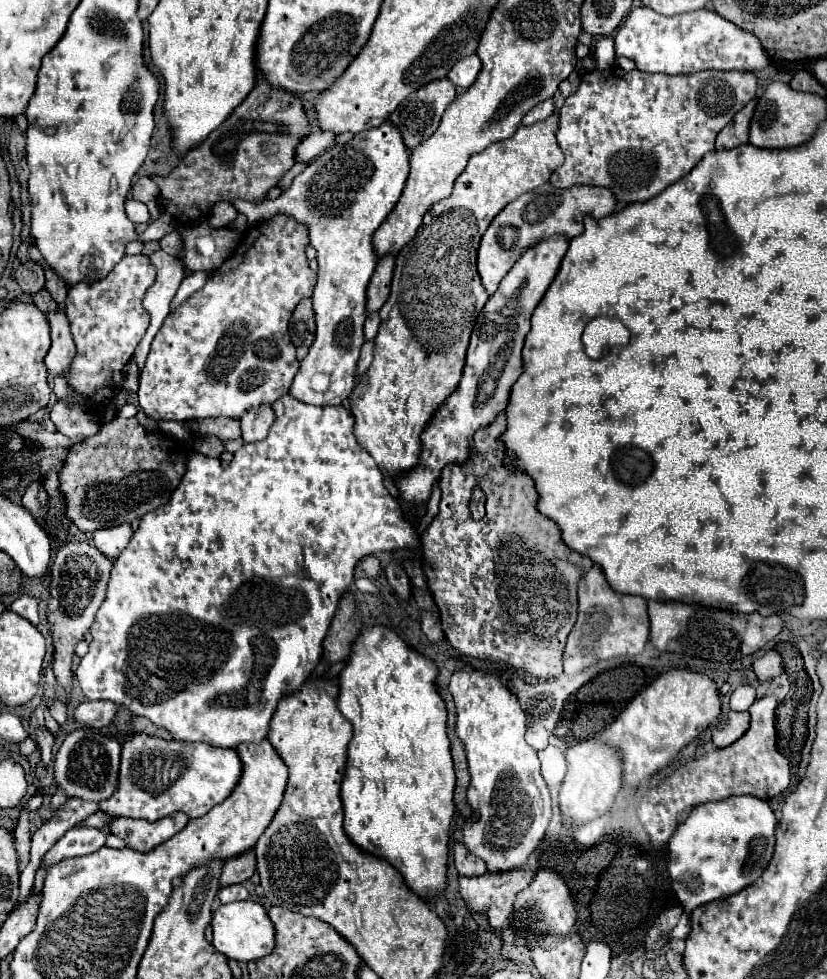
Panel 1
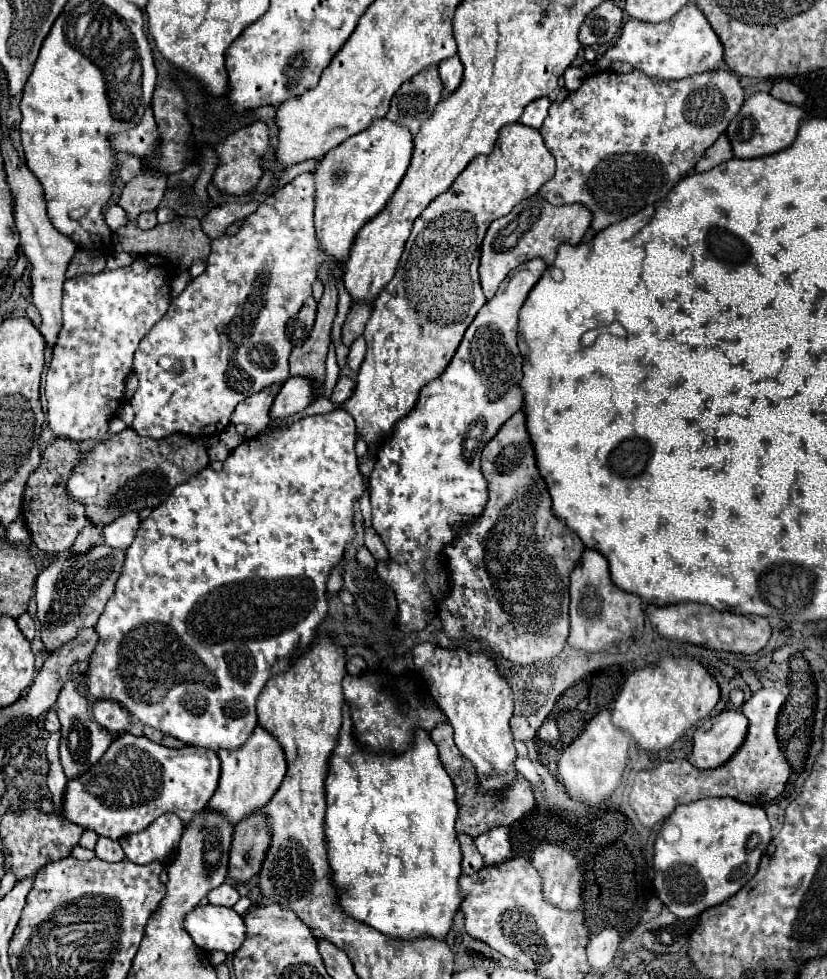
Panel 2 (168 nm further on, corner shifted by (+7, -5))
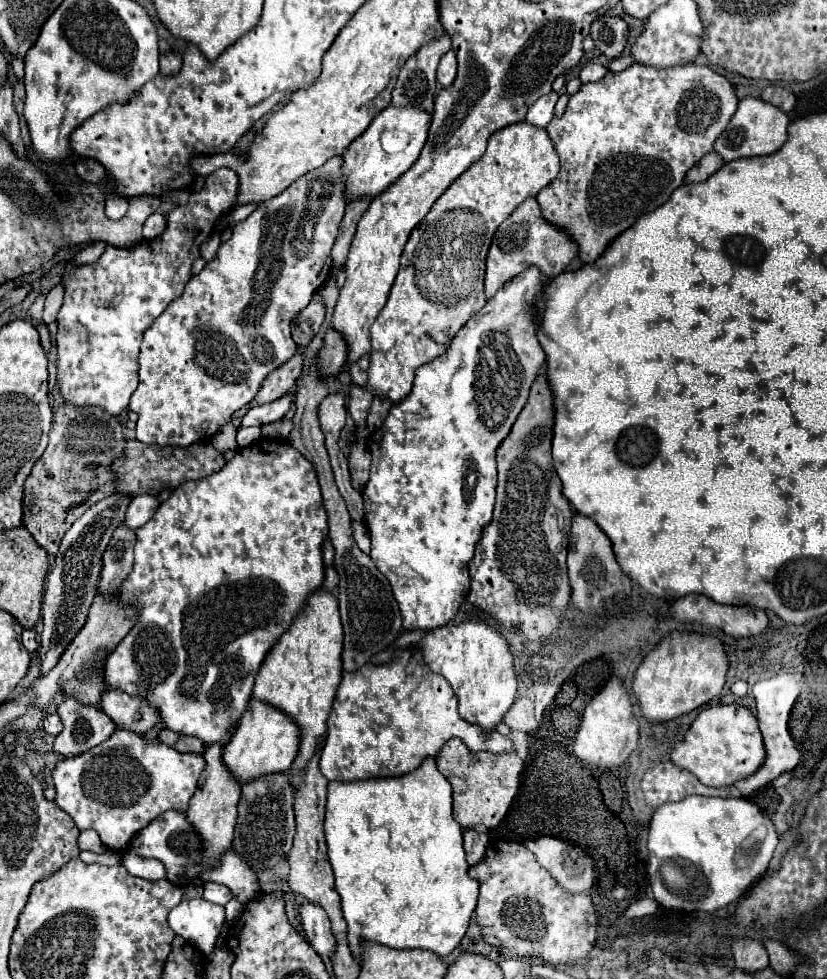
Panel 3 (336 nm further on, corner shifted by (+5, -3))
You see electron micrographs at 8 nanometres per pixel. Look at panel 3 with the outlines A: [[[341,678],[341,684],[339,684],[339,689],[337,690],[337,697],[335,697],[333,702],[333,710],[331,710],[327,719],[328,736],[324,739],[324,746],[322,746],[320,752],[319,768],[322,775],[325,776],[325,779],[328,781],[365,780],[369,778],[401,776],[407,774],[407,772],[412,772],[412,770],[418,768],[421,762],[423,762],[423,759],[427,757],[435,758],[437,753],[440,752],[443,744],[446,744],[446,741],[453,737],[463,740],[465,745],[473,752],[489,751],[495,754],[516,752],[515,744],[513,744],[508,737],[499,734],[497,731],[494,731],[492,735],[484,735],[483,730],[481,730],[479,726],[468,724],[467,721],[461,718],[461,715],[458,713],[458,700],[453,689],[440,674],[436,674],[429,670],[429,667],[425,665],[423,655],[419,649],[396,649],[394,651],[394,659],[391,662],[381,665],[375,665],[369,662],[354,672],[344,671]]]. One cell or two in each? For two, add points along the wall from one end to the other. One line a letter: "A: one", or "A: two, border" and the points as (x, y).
A: one

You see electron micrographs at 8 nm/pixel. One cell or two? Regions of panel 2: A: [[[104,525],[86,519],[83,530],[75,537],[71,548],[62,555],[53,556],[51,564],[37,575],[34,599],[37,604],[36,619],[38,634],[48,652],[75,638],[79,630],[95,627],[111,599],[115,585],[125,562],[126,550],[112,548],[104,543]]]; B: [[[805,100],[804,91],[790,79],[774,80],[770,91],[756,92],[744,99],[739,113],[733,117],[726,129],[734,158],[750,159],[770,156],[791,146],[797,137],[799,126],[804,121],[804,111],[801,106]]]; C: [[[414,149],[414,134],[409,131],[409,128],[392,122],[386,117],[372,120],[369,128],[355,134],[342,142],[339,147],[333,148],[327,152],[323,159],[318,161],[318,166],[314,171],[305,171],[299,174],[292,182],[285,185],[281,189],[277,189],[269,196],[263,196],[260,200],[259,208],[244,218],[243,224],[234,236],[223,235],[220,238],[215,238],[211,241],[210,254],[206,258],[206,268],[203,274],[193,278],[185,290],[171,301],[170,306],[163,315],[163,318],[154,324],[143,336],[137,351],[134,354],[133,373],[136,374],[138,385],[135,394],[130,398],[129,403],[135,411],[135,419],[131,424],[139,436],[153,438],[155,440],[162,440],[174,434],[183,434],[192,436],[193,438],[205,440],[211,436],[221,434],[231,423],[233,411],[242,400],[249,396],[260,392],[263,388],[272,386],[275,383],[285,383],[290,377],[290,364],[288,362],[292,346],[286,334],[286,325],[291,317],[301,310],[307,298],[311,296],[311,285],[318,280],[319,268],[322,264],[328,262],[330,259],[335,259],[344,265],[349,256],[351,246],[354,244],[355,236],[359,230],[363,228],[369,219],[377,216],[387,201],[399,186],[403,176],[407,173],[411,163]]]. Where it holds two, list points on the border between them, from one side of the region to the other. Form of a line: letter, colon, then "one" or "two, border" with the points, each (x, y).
A: two, border (103, 543), (100, 542), (94, 545), (80, 555), (66, 552)
B: two, border (767, 93), (777, 100), (800, 107)
C: two, border (314, 171), (315, 202), (313, 224), (319, 246), (329, 259)

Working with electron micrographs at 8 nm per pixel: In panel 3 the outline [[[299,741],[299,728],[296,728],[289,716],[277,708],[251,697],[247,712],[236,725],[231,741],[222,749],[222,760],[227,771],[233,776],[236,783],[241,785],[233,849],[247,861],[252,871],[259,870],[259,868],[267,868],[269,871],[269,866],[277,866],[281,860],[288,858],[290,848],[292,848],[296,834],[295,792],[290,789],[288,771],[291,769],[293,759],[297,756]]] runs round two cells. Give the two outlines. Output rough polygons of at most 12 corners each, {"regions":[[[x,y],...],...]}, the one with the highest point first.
{"regions":[[[251,697],[222,760],[242,786],[288,773],[299,728]],[[288,773],[241,786],[233,849],[252,871],[288,858]]]}

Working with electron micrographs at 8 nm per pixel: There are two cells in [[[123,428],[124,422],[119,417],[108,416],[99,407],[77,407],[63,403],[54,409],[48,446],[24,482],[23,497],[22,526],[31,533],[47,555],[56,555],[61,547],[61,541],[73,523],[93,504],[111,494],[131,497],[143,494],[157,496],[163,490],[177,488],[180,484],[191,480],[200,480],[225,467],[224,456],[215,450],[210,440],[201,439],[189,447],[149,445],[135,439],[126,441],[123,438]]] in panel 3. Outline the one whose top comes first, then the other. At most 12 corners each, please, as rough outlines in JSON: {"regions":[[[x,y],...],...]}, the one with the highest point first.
{"regions":[[[54,409],[24,482],[22,526],[47,555],[114,494],[124,422]],[[206,439],[189,447],[128,440],[114,493],[157,496],[221,471]]]}

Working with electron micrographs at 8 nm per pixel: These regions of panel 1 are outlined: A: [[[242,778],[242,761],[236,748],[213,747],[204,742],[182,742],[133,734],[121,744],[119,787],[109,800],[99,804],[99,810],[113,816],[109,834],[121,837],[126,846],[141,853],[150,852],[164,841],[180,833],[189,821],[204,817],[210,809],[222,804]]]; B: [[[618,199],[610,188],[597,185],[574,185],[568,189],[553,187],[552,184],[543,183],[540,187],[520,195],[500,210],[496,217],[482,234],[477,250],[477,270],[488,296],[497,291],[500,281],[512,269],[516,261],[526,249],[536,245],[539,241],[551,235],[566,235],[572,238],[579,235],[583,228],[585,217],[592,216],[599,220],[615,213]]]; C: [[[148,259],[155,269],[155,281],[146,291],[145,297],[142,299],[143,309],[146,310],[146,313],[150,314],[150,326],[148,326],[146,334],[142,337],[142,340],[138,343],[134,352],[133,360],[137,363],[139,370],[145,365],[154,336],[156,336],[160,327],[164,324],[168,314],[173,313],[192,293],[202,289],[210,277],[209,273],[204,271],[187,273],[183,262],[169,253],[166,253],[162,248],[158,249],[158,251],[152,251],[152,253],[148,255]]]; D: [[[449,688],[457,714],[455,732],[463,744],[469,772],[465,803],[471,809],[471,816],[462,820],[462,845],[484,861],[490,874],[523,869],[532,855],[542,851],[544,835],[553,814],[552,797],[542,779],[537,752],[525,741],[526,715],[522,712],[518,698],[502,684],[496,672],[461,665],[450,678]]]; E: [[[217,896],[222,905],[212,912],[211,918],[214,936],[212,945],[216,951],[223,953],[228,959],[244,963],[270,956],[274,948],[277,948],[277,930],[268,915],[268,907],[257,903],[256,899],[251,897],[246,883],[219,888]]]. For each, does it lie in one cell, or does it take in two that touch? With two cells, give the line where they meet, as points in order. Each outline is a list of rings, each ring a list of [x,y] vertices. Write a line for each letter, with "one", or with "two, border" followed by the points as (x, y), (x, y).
A: two, border (113, 817), (132, 816), (134, 818), (156, 820), (170, 813), (183, 811), (191, 819)
B: one
C: two, border (187, 273), (180, 281), (169, 303), (169, 313)
D: one
E: two, border (250, 897), (245, 900), (222, 904)

